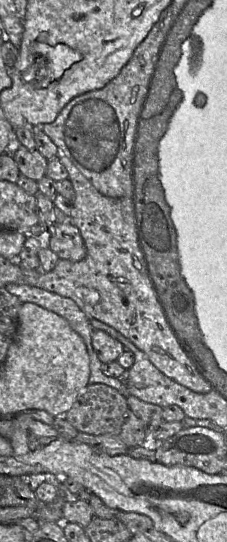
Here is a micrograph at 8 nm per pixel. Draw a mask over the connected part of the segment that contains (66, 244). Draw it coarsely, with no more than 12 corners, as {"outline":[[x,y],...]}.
{"outline":[[72,222],[53,224],[49,248],[60,259],[86,257],[79,229]]}

